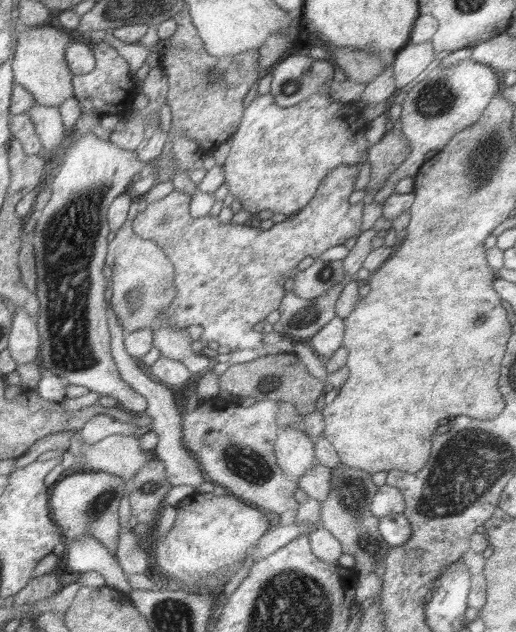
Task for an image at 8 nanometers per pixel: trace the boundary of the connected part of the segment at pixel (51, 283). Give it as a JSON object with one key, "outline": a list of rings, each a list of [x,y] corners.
{"outline":[[[87,133],[81,135],[75,143],[75,135],[67,135],[65,145],[61,147],[61,153],[55,157],[55,171],[45,183],[51,189],[51,197],[47,205],[37,211],[35,231],[33,239],[27,241],[35,249],[35,263],[37,263],[37,333],[41,339],[39,349],[39,367],[47,373],[59,375],[65,379],[67,385],[83,385],[89,391],[99,393],[99,397],[109,395],[117,401],[119,409],[125,413],[131,413],[135,417],[143,415],[147,409],[147,399],[137,393],[117,371],[115,361],[111,359],[111,335],[107,325],[107,305],[105,303],[105,287],[109,285],[101,273],[105,261],[107,261],[107,247],[109,243],[105,237],[111,233],[107,223],[107,213],[111,203],[125,193],[127,185],[131,185],[137,177],[141,177],[147,169],[143,161],[137,161],[135,151],[123,151],[111,141],[101,141],[99,135]]]}

